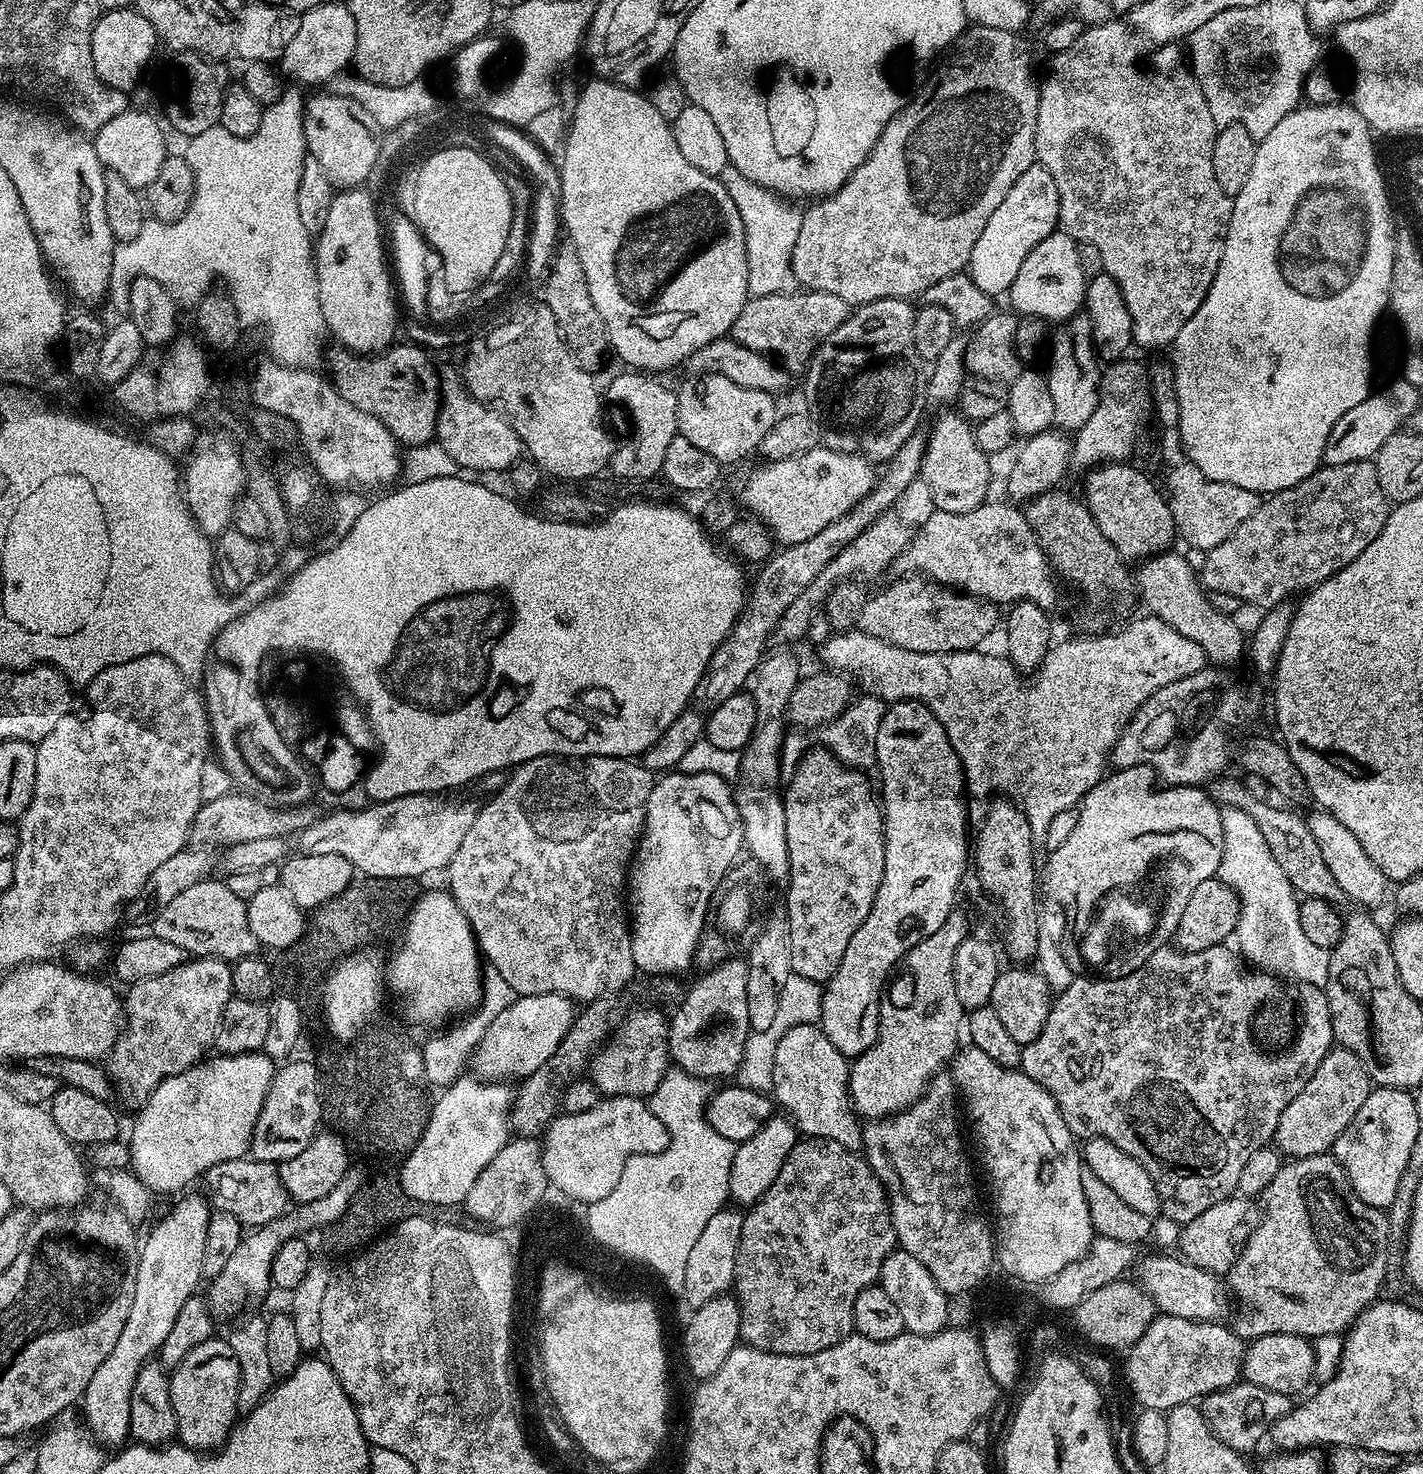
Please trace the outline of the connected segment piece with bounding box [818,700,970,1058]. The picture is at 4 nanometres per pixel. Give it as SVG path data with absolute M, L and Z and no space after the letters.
M897 700L889 703L884 710L884 717L878 726L876 739L876 763L880 768L882 792L882 811L884 814L884 845L886 862L882 870L882 882L878 894L874 894L874 906L866 914L866 922L858 926L842 966L823 985L824 997L818 1027L838 1046L846 1057L860 1056L878 1038L880 1025L880 997L900 959L908 953L922 938L934 934L946 914L957 907L956 891L960 888L960 879L964 876L964 863L970 860L970 832L964 829L968 820L968 808L964 805L966 785L964 767L958 754L952 749L952 743L946 738L942 722L919 700Z

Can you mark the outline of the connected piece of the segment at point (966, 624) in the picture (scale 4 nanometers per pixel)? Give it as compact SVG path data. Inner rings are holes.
M908 574L903 578L896 578L889 588L884 588L880 593L869 595L866 606L862 606L862 614L858 614L858 622L856 628L864 631L866 634L870 634L874 638L882 638L882 642L890 642L894 646L898 646L902 650L914 650L915 652L967 652L969 650L976 650L981 647L980 644L992 631L996 628L996 623L1001 623L1002 616L998 613L997 605L989 604L983 600L978 600L974 596L968 595L966 592L961 592L955 588L949 588L947 584L937 584L935 580L927 579L919 574Z

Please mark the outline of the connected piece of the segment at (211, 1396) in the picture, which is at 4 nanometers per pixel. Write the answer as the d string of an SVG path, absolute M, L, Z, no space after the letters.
M213 1338L194 1346L194 1350L190 1350L186 1358L182 1358L180 1365L171 1369L168 1385L174 1414L178 1418L176 1434L179 1443L188 1448L195 1448L197 1452L208 1452L219 1448L232 1433L238 1420L236 1399L240 1385L240 1371L238 1370L238 1358L234 1358L234 1350L228 1345L227 1339Z

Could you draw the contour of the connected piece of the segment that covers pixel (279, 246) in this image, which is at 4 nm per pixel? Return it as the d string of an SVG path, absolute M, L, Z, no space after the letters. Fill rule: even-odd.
M286 90L282 94L282 98L278 98L278 102L267 105L262 114L262 122L258 126L258 130L254 134L250 134L246 138L238 138L234 134L230 134L230 130L222 127L214 127L210 130L202 130L202 134L191 137L187 141L188 144L182 149L182 155L189 164L192 165L192 173L196 175L196 193L192 195L192 201L187 210L182 214L182 218L177 220L157 220L155 218L145 219L142 230L138 230L138 234L129 240L121 240L117 243L114 250L114 258L110 266L110 282L108 283L107 299L112 299L112 304L120 310L127 309L128 299L130 298L130 286L134 282L134 278L145 276L146 278L154 278L154 282L158 282L172 295L173 300L181 305L195 305L207 292L213 287L215 280L225 280L226 291L232 297L234 302L234 310L238 314L241 325L252 325L260 327L264 332L266 348L273 352L275 359L282 364L289 364L291 368L307 368L309 370L319 369L322 361L326 356L326 347L324 348L324 336L326 337L326 329L324 327L324 319L322 318L322 306L318 302L318 278L316 277L316 262L314 259L314 240L310 233L306 230L306 226L302 226L300 215L298 214L298 180L302 178L302 166L306 159L306 145L304 142L304 102L305 93L292 92Z

